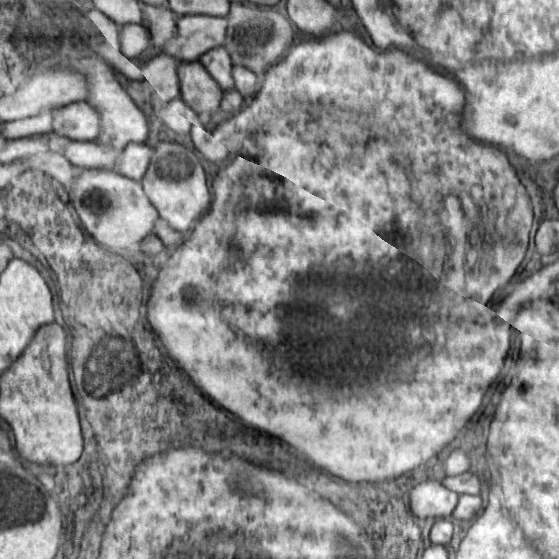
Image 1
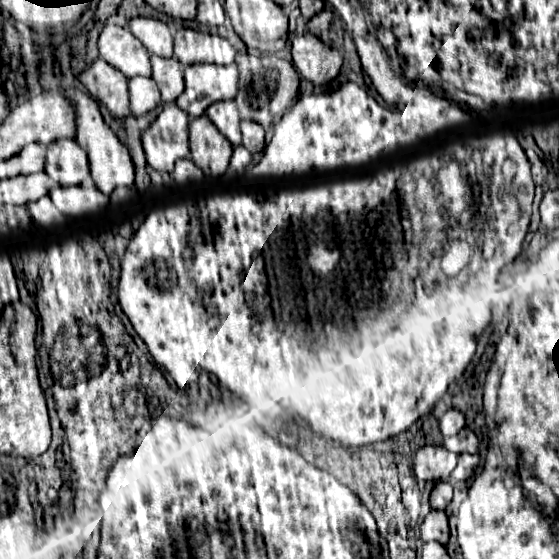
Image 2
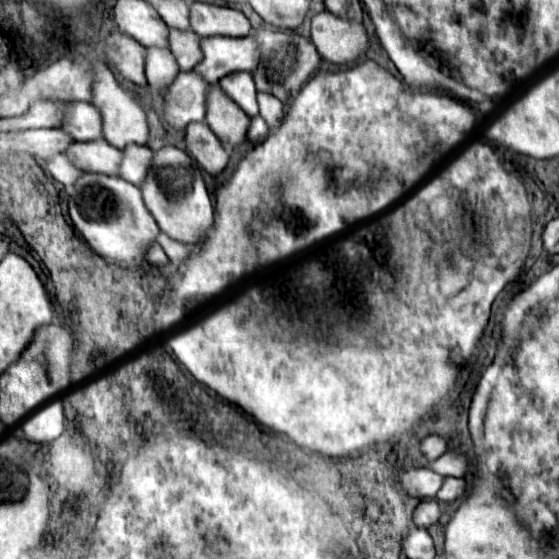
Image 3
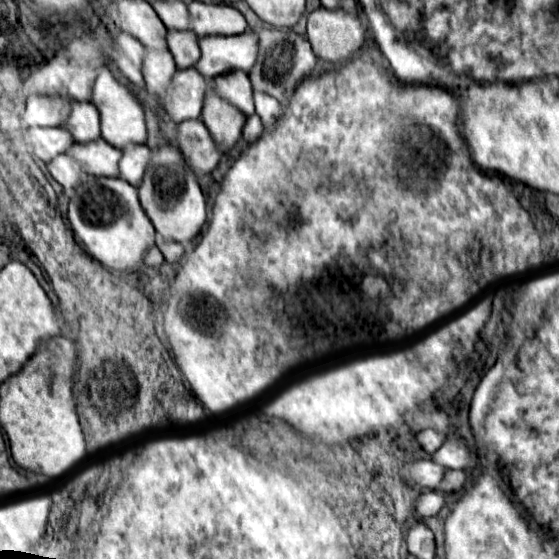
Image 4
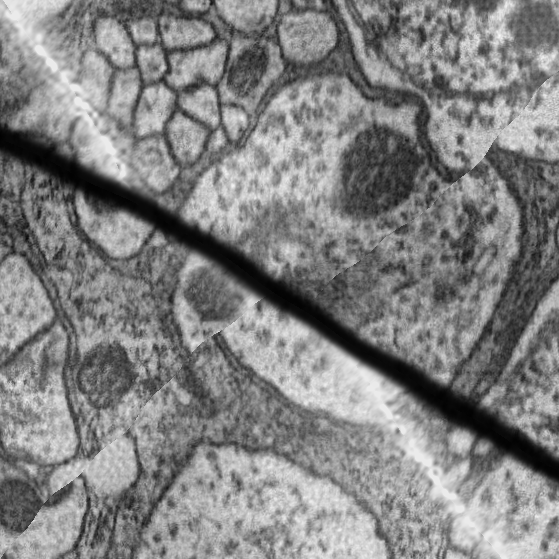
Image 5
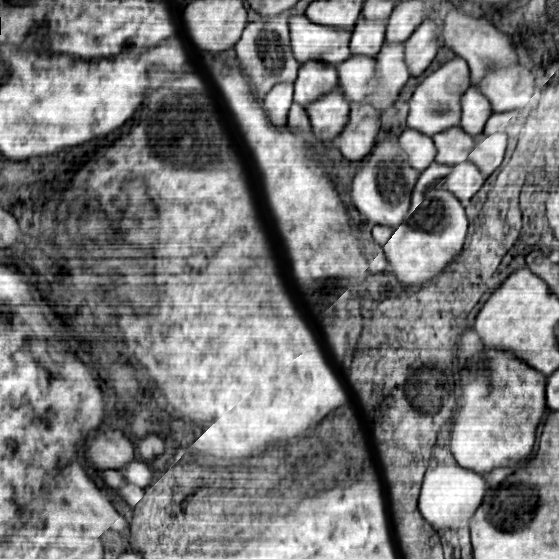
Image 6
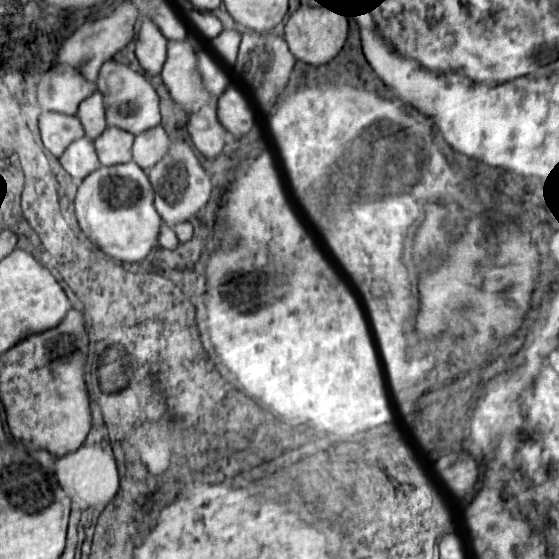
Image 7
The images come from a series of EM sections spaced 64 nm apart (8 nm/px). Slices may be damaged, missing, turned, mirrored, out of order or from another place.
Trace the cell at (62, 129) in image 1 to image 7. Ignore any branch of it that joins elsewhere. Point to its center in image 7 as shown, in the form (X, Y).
(93, 120)

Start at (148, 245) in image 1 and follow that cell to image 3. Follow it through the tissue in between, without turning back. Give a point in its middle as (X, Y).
(156, 256)

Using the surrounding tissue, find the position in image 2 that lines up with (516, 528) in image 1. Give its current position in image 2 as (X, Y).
(515, 488)

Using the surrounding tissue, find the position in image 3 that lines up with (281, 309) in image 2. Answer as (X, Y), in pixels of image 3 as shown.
(274, 325)

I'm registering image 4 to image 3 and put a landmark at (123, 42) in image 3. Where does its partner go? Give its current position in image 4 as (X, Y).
(119, 39)

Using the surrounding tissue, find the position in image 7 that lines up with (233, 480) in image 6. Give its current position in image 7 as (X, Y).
(344, 463)

